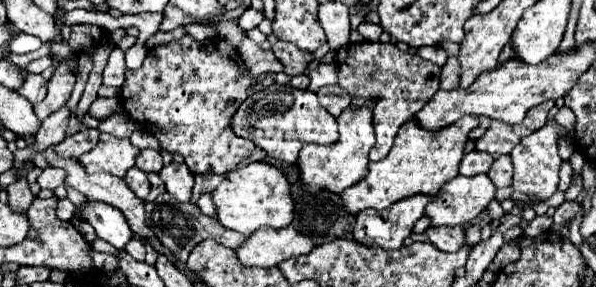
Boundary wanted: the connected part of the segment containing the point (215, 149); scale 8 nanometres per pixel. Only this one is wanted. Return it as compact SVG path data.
M185 35L149 49L143 65L135 71L127 71L127 79L121 87L121 105L131 119L159 139L165 151L181 153L191 173L225 175L255 151L255 145L249 139L241 139L231 131L231 117L251 89L263 91L269 85L273 85L273 75L253 77L233 43L223 39L195 41Z

